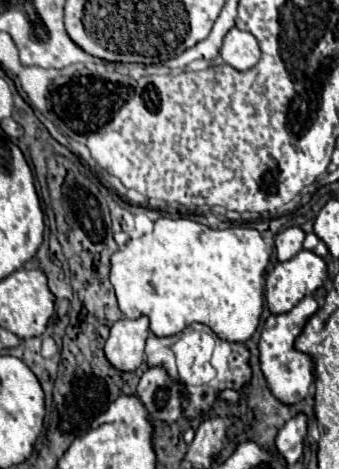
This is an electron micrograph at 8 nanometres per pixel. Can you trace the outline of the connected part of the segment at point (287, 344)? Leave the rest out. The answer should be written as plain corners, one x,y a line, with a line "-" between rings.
306,296
290,312
272,314
264,322
264,330
262,330
262,336
258,342
260,368
262,368
262,374
266,378
270,392
286,406
300,402
308,394
308,388
314,380
314,364
306,354
294,350
294,340
300,336
306,320
310,320
310,316
314,316
316,310
318,310
316,300
312,296

